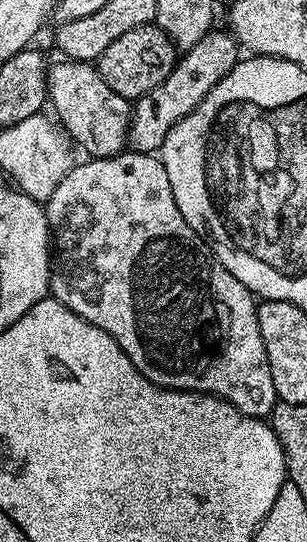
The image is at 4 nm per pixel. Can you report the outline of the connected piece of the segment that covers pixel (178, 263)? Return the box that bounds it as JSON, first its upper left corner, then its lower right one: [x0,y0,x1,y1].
[45,150,277,418]

